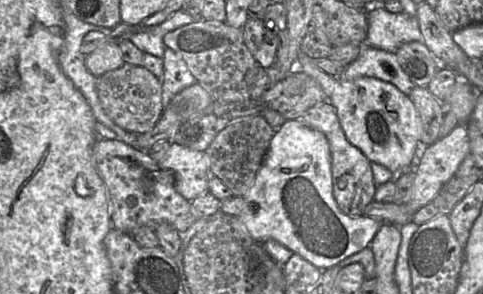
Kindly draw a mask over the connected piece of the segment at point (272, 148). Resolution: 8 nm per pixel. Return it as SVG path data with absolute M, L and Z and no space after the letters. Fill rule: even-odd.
M300 119L285 120L283 125L275 130L254 183L243 198L246 207L238 217L253 240L260 243L269 239L276 240L320 270L338 265L345 258L370 246L379 228L385 223L366 215L351 217L340 210L333 195L328 140L322 132L307 126Z

